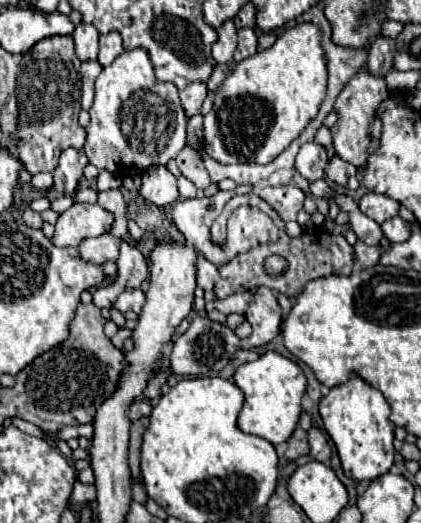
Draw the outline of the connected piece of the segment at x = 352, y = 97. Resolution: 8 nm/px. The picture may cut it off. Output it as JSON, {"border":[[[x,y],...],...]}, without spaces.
{"border":[[[362,66],[358,70],[358,74],[354,74],[354,78],[350,78],[350,82],[344,86],[344,90],[338,94],[338,98],[334,102],[334,112],[338,114],[338,120],[330,128],[332,144],[334,144],[336,154],[340,158],[344,158],[346,162],[352,162],[356,168],[362,168],[362,164],[366,164],[366,158],[368,158],[366,148],[370,144],[370,124],[374,120],[374,112],[376,112],[378,104],[386,96],[388,96],[388,90],[386,90],[384,78],[370,74],[370,70],[366,66]]]}

